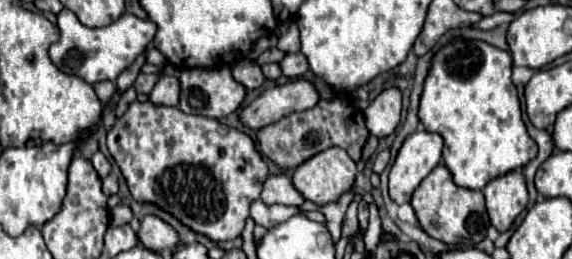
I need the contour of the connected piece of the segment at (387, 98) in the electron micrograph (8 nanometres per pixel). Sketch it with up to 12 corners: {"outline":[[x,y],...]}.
{"outline":[[384,90],[364,110],[370,134],[390,136],[400,124],[402,94]]}

